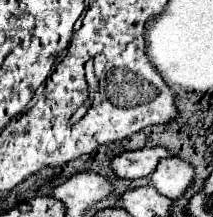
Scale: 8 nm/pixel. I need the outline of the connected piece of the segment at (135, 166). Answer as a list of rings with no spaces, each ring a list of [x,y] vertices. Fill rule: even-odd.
[[[142,148],[136,152],[124,152],[112,160],[112,170],[120,178],[144,178],[150,176],[162,158],[176,156],[166,148]]]

